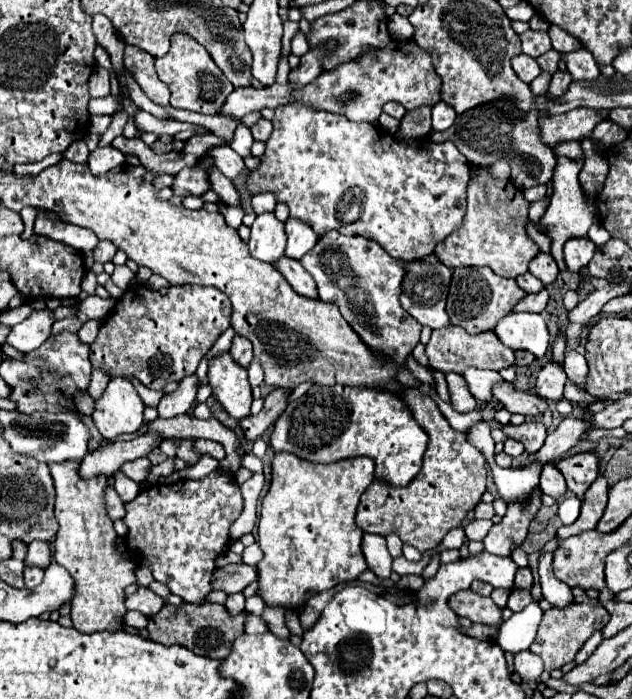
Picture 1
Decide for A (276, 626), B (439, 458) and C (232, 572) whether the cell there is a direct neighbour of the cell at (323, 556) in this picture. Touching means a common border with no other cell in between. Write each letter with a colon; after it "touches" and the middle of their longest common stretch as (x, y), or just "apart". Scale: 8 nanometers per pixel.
A: touches (276, 607)
B: touches (358, 505)
C: touches (257, 573)

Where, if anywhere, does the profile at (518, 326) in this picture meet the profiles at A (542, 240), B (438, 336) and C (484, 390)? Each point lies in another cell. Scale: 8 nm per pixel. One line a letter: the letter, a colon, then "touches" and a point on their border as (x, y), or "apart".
A: apart
B: touches (502, 342)
C: apart

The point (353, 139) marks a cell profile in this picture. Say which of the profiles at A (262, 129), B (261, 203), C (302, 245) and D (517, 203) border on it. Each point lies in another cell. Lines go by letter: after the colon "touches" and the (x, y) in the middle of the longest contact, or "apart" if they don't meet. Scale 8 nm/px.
A: touches (271, 129)
B: touches (267, 193)
C: touches (305, 225)
D: touches (465, 210)

